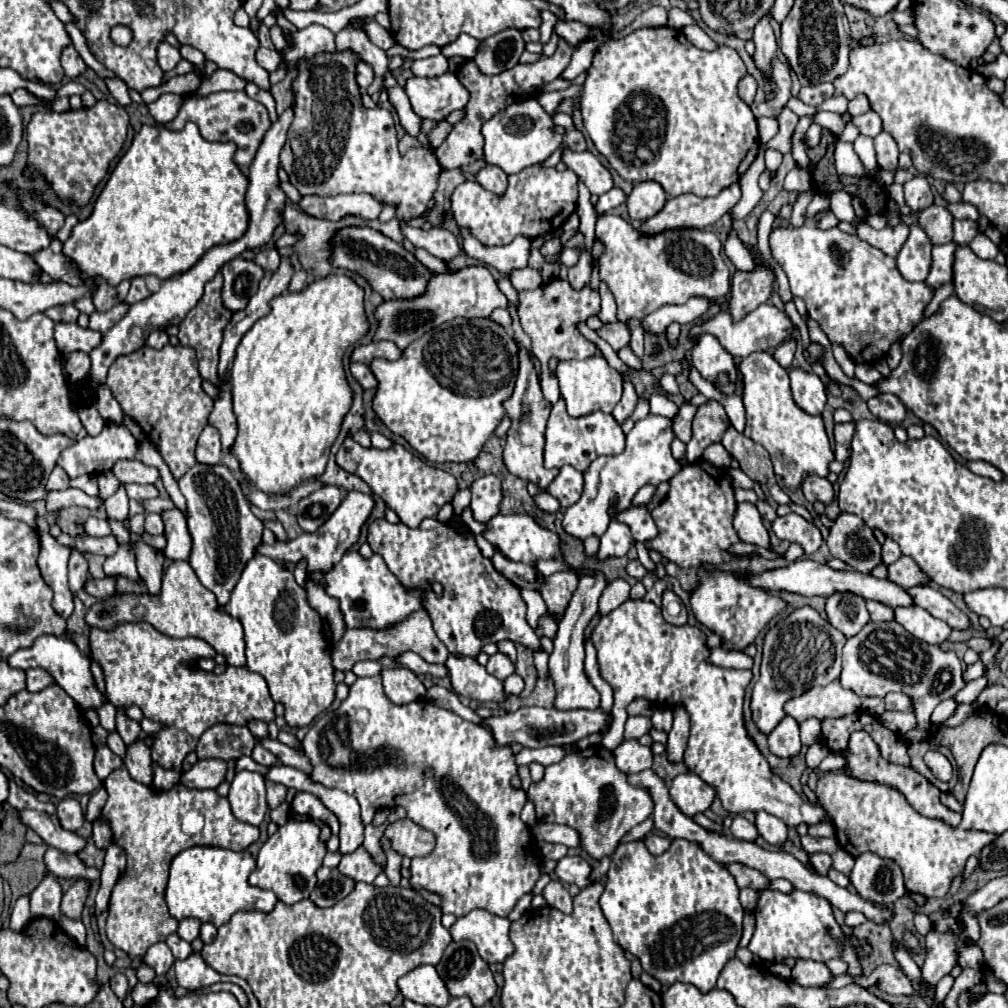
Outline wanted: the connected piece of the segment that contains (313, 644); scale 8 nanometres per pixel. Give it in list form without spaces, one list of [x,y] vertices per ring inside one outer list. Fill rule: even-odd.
[[[254,554],[234,586],[230,602],[220,610],[242,622],[246,636],[246,666],[266,678],[274,702],[286,706],[284,716],[290,726],[308,726],[318,714],[330,708],[336,688],[332,680],[332,646],[324,640],[320,616],[308,608],[304,590],[296,584],[290,570],[264,554]]]

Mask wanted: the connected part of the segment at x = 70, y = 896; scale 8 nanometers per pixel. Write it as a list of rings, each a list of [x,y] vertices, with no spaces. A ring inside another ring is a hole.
[[[78,880],[62,898],[62,914],[66,918],[78,920],[82,914],[86,896],[88,896],[88,880]]]

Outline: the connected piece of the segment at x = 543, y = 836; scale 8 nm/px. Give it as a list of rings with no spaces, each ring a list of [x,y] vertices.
[[[538,822],[536,826],[532,826],[532,834],[538,842],[546,840],[546,842],[554,842],[554,844],[564,844],[568,848],[580,846],[580,832],[570,828],[570,826]]]

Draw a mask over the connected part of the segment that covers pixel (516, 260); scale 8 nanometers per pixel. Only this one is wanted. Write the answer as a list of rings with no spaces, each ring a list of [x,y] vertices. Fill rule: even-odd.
[[[460,232],[460,236],[462,236],[462,242],[464,242],[464,252],[470,258],[480,260],[482,264],[498,270],[504,276],[508,276],[514,270],[528,266],[530,242],[524,240],[522,236],[518,236],[512,244],[494,246],[494,248],[482,246],[470,232]]]

